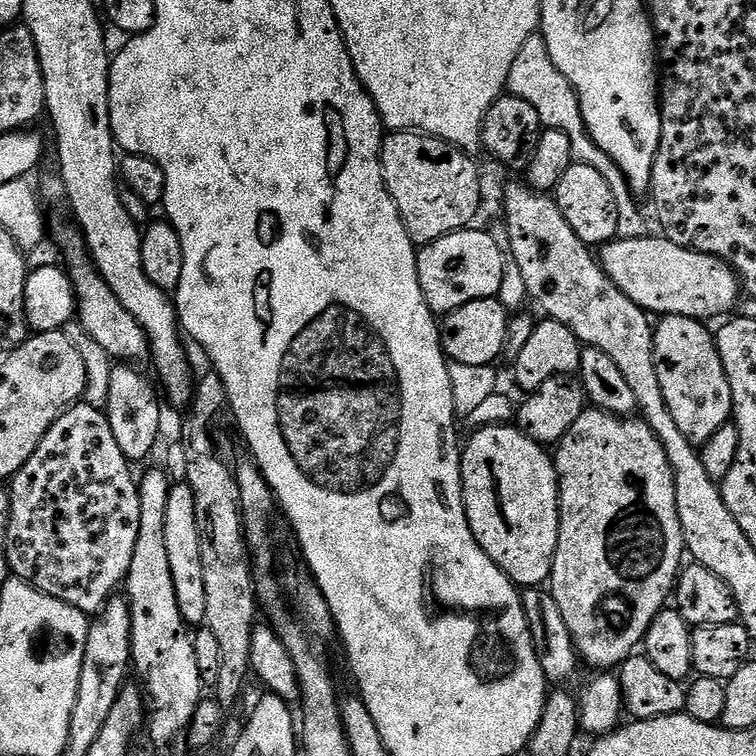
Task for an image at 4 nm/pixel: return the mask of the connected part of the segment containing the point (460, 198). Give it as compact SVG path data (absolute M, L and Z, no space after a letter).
M393 132L385 135L384 146L380 150L382 174L384 175L388 192L392 195L394 202L398 206L398 214L402 218L402 222L408 231L408 237L412 239L413 244L423 246L451 232L463 232L471 225L468 223L475 218L476 211L480 208L480 168L472 160L475 159L465 152L463 148L455 148L453 144L447 144L444 140L439 140L437 136L425 136L423 132Z

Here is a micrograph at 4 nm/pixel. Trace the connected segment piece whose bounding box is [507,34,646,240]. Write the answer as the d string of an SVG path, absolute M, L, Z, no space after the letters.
M537 34L526 38L522 50L518 50L518 58L514 58L514 66L510 66L507 91L513 96L530 102L530 106L538 110L538 118L545 129L566 134L570 140L570 150L573 151L572 159L575 163L594 166L594 170L598 170L598 174L606 178L610 190L614 190L614 203L618 205L617 237L621 240L633 240L645 235L644 216L640 213L639 206L636 205L637 193L630 190L628 179L610 158L610 154L606 154L606 150L599 148L594 138L588 133L588 127L585 126L582 118L582 106L578 94L566 78L566 74L562 74L562 70L554 66L554 58L550 58L550 50L546 46L543 35Z

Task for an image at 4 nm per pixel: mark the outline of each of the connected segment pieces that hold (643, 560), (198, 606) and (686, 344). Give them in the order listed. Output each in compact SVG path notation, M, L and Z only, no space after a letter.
M585 407L584 412L566 430L559 444L554 448L554 463L560 482L560 529L558 530L558 550L554 554L554 566L550 577L550 591L554 602L558 602L558 610L562 610L562 622L566 622L566 630L570 630L570 638L576 647L577 657L584 660L592 670L612 670L624 663L643 645L646 630L650 630L650 622L669 603L676 586L676 577L682 571L680 559L685 559L684 535L682 522L678 522L678 506L674 498L674 474L670 470L670 458L666 458L666 450L662 442L654 434L647 422L642 418L625 418L603 412L601 408Z
M186 482L173 483L170 498L166 500L166 551L170 557L170 574L174 578L174 594L178 594L178 610L189 626L203 625L206 581L202 579L202 542L198 534L194 494Z
M666 316L659 323L655 325L652 337L654 370L658 370L662 398L666 398L666 406L678 430L686 434L690 443L703 446L734 416L730 382L716 349L713 329L707 323L685 316Z

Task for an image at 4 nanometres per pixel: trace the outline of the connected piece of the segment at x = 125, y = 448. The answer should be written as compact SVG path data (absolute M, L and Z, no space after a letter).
M128 364L113 367L104 413L123 456L136 464L146 459L155 448L162 428L162 412L156 394L157 387L153 381L150 378L149 381L142 373L132 368L135 367Z

